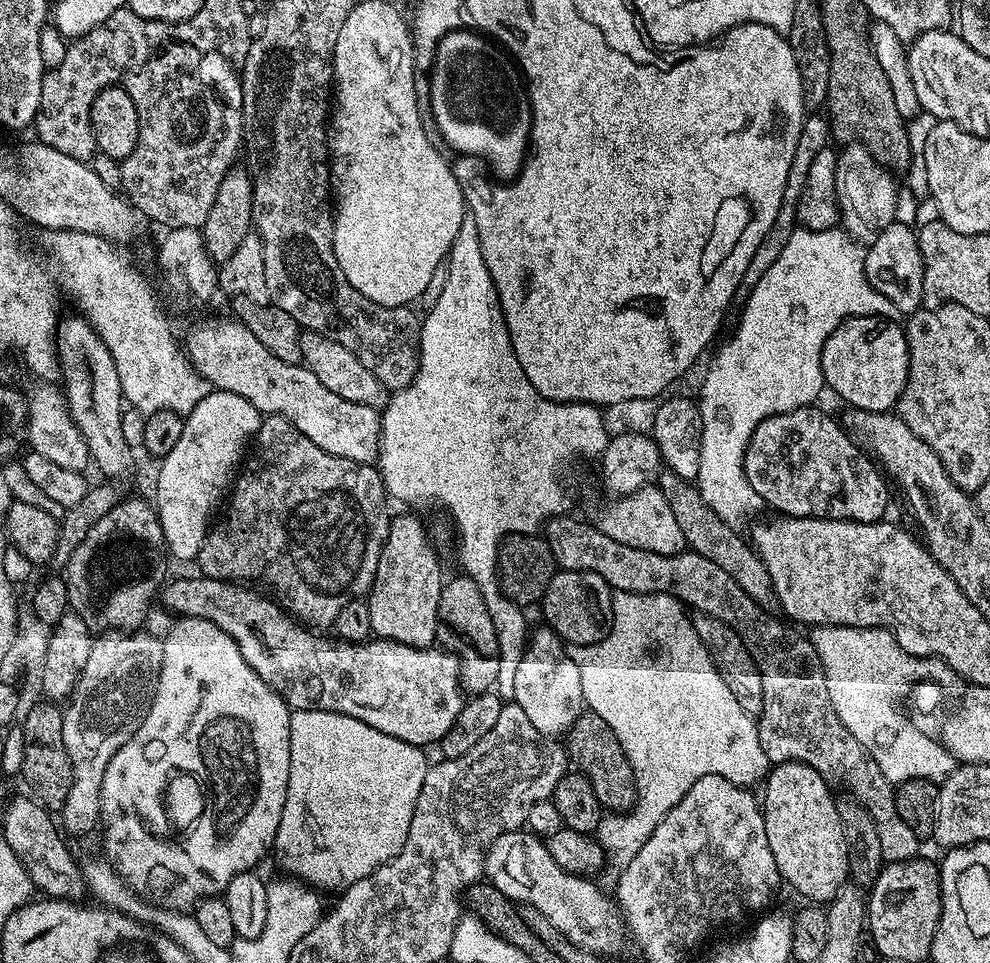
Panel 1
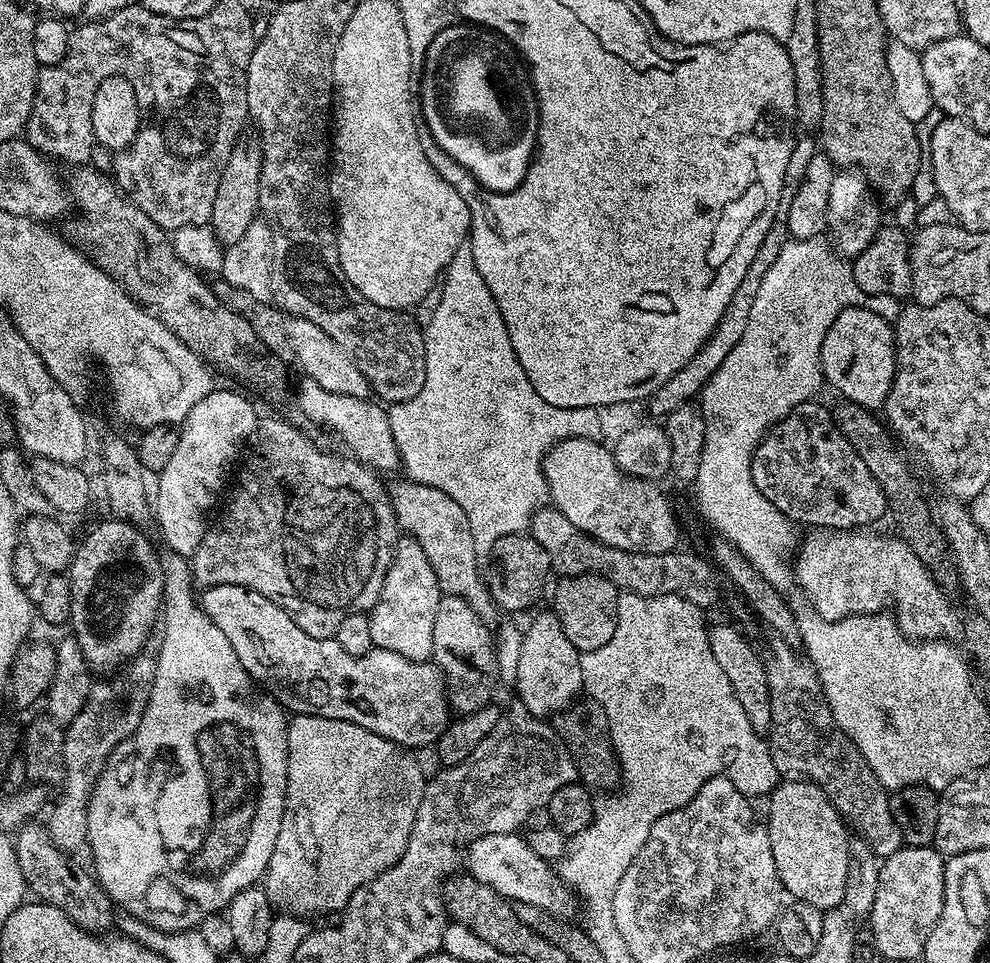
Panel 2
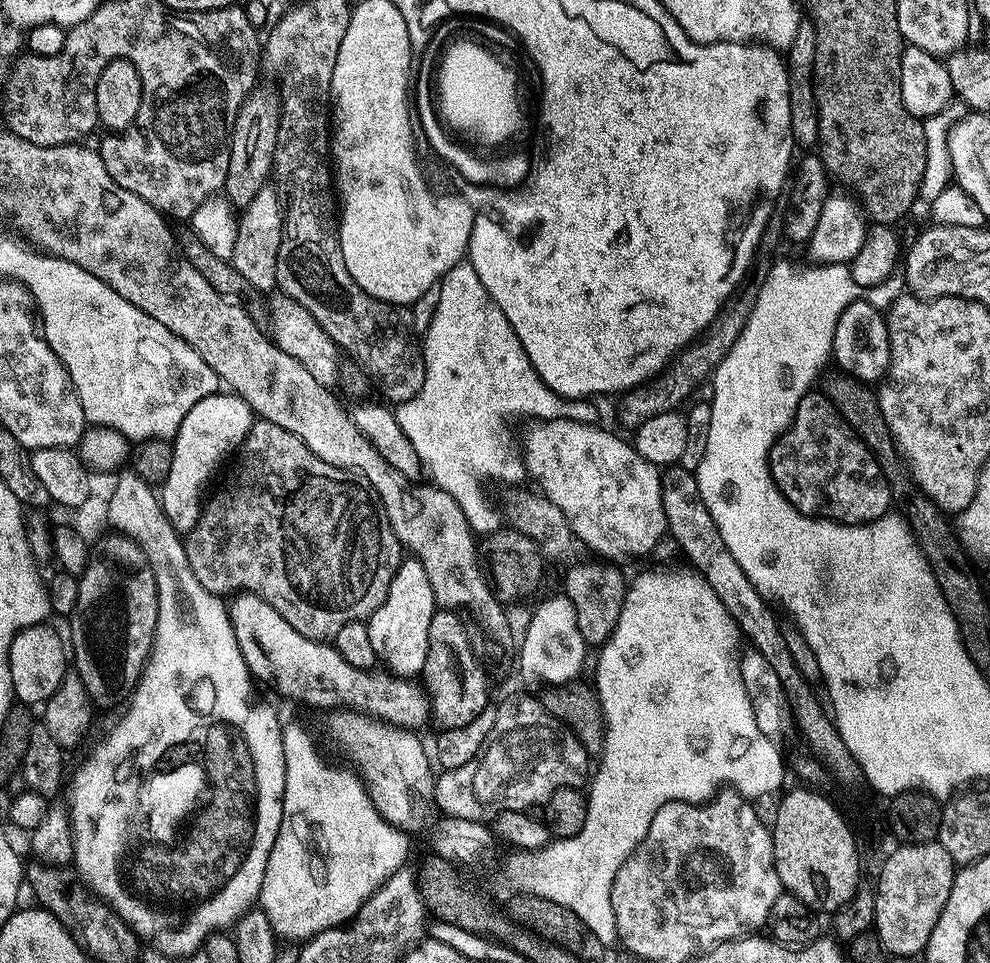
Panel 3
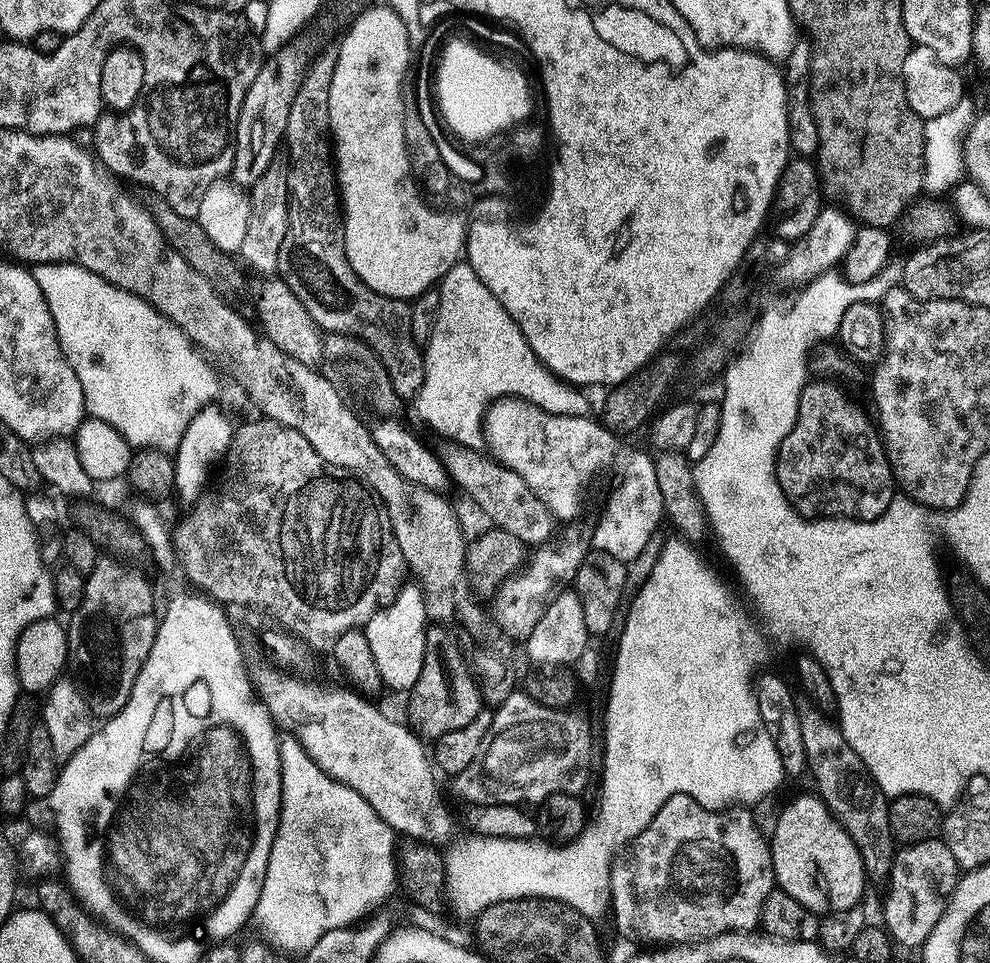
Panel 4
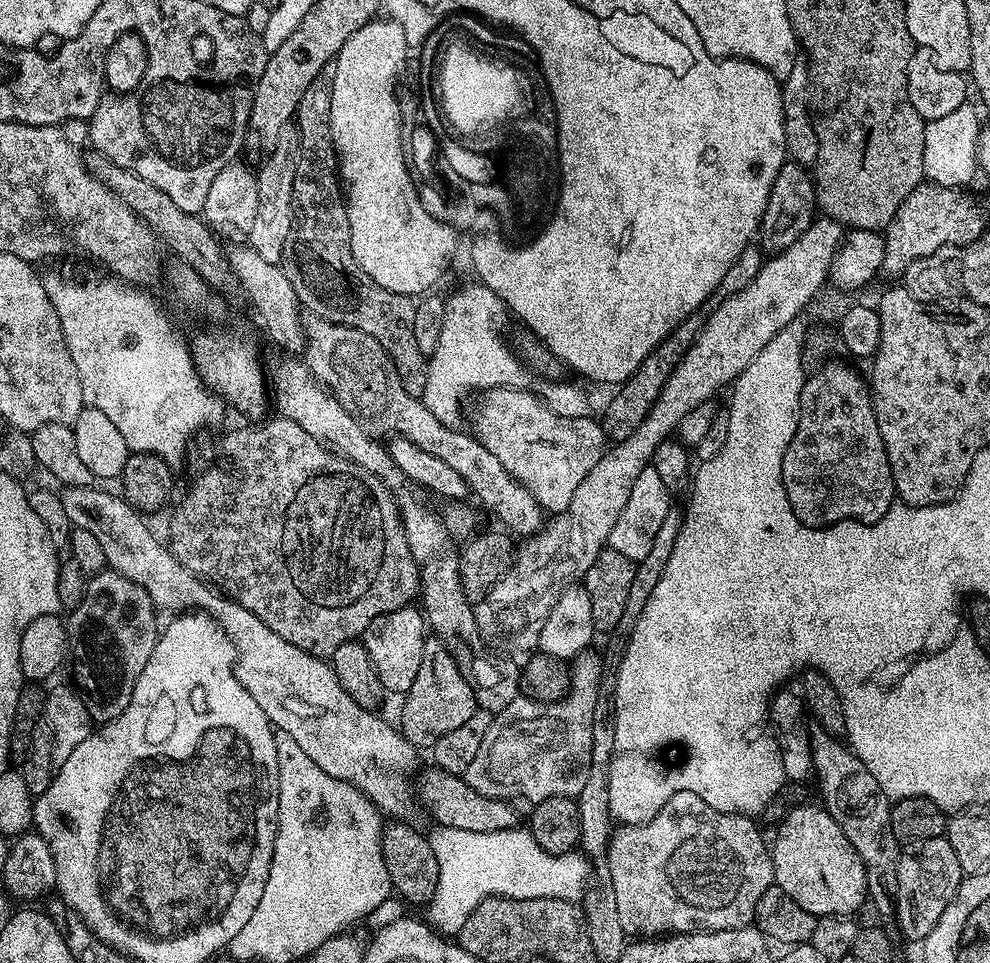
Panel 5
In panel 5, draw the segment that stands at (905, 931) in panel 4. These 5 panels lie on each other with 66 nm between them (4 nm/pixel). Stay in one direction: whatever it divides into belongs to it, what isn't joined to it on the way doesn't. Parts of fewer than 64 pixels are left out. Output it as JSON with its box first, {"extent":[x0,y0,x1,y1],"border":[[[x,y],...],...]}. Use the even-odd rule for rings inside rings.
{"extent":[896,836,966,942],"border":[[[944,836],[926,838],[926,842],[909,844],[900,853],[896,864],[896,920],[900,923],[900,932],[908,940],[923,942],[934,930],[938,918],[950,906],[950,902],[960,889],[960,882],[966,873],[958,866],[958,854],[954,854],[954,846]]]}

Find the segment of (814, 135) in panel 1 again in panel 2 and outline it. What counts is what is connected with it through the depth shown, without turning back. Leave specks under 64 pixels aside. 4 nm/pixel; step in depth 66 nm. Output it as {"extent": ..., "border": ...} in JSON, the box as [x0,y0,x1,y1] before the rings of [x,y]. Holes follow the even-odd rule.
{"extent":[646,134,818,418],"border":[[[804,134],[804,137],[801,135],[797,139],[794,150],[790,154],[790,162],[786,166],[780,199],[775,201],[774,204],[776,221],[768,229],[763,229],[758,250],[750,262],[750,266],[746,266],[746,275],[742,277],[742,282],[738,282],[738,290],[734,290],[734,294],[730,294],[730,302],[726,302],[724,316],[712,332],[712,337],[700,347],[698,354],[694,354],[690,358],[690,362],[686,362],[686,366],[682,366],[680,372],[673,374],[647,399],[646,408],[648,404],[649,410],[659,418],[665,417],[672,410],[676,410],[678,406],[695,399],[703,391],[704,385],[712,379],[712,375],[722,366],[722,362],[726,362],[726,354],[730,354],[730,350],[734,350],[734,346],[738,346],[742,334],[746,334],[746,322],[750,322],[750,306],[754,306],[754,294],[758,294],[758,286],[762,286],[762,278],[766,278],[766,270],[770,270],[778,250],[782,250],[782,246],[790,238],[788,225],[786,224],[786,214],[790,206],[792,192],[798,190],[798,182],[802,182],[802,174],[806,172],[806,162],[810,162],[810,158],[814,158],[818,154],[817,141],[813,137],[811,140],[808,136],[811,135]]]}

